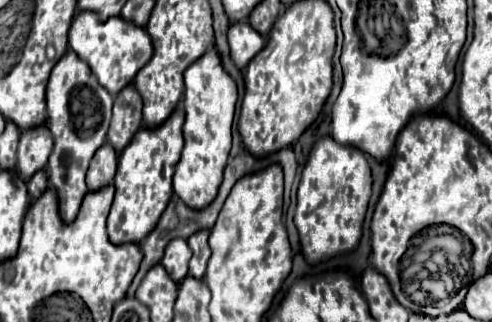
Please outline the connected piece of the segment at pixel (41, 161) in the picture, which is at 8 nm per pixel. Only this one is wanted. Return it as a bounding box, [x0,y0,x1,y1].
[16,125,54,181]

